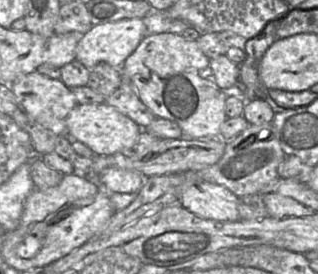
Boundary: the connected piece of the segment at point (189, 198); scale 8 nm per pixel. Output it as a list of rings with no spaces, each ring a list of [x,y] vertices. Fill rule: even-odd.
[[[196,181],[184,189],[180,204],[203,219],[239,221],[238,201],[239,197],[222,185]]]

